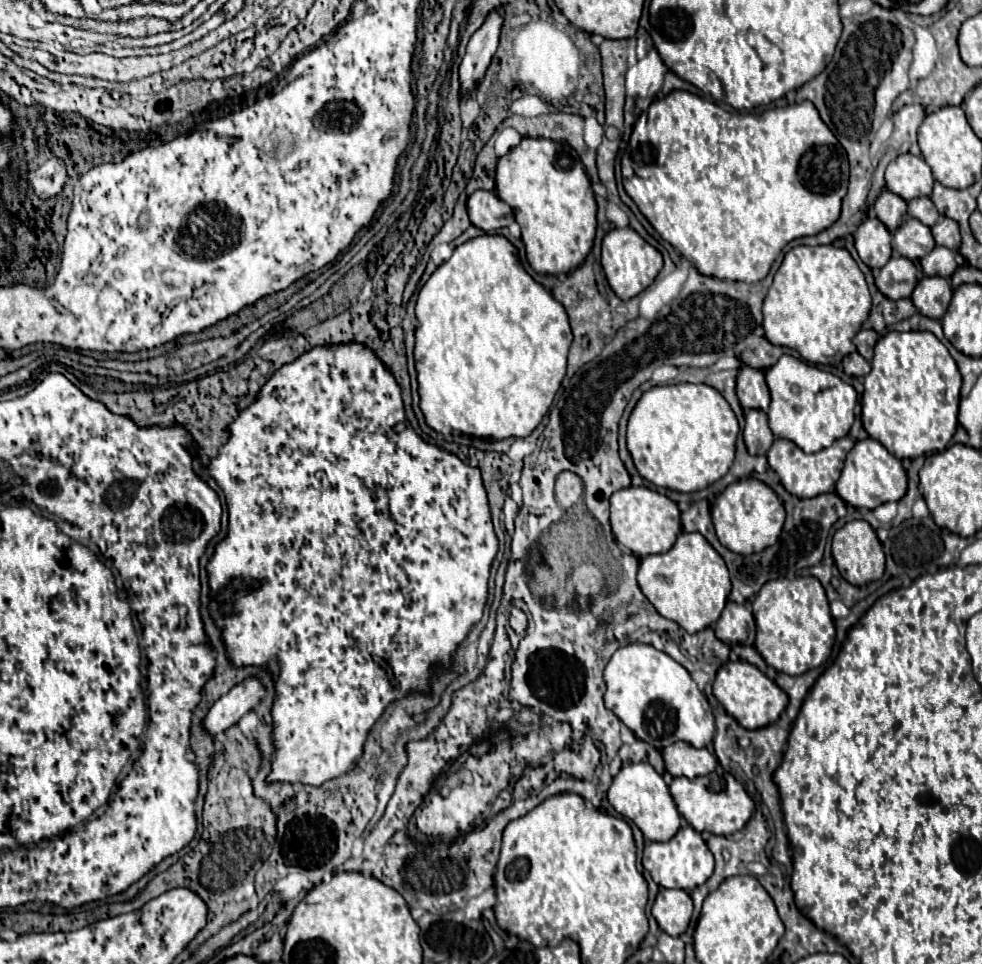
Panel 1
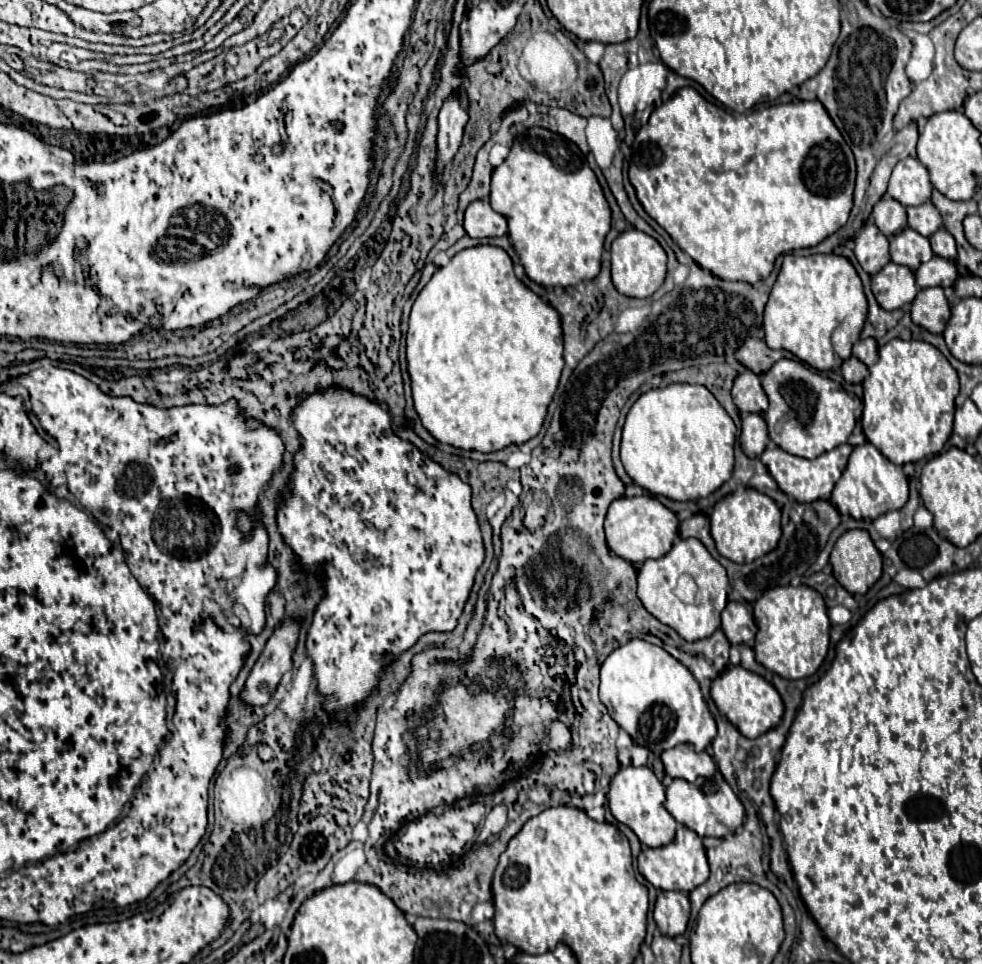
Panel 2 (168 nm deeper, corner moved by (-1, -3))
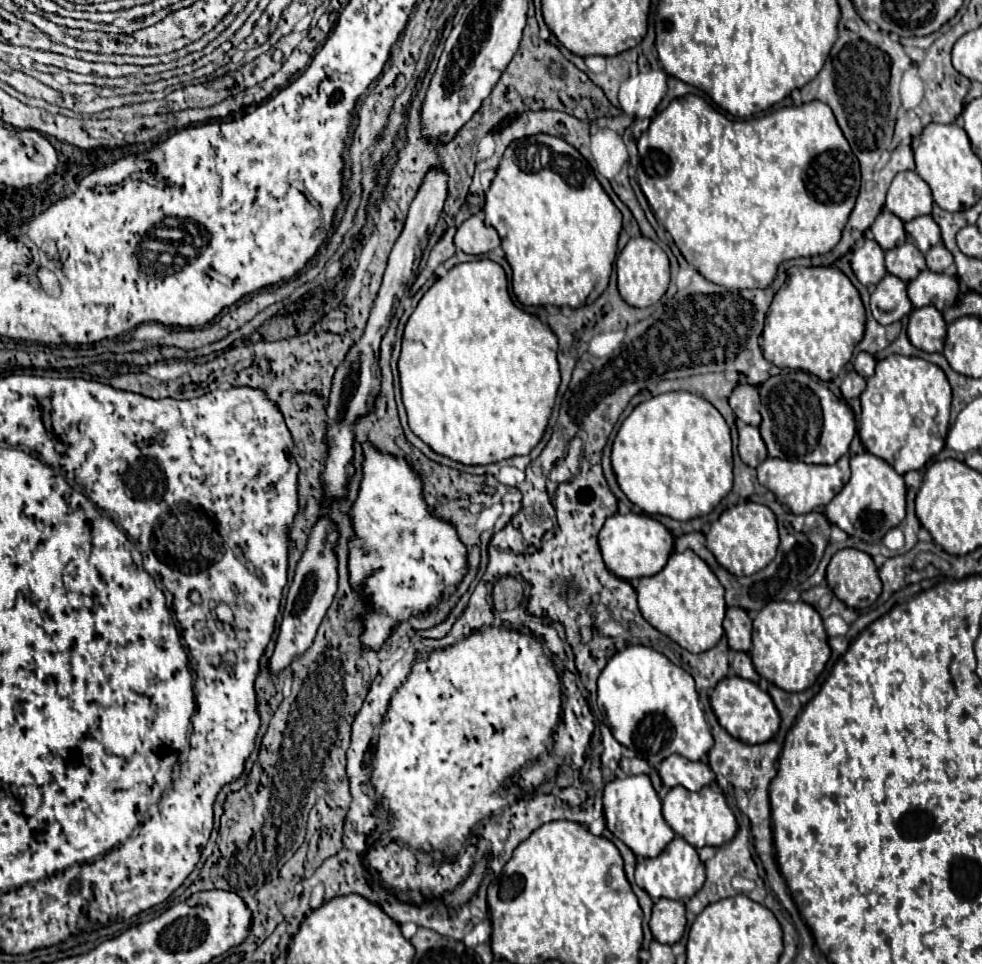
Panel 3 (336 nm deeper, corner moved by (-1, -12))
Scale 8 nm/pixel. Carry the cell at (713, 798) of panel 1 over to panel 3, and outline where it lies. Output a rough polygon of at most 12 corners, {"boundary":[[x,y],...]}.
{"boundary":[[717,783],[673,787],[663,817],[695,849],[737,831]]}

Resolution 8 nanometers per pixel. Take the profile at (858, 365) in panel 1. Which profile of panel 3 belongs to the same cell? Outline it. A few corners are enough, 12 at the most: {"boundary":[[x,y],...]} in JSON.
{"boundary":[[849,371],[841,383],[845,399],[859,397],[865,391],[865,379]]}

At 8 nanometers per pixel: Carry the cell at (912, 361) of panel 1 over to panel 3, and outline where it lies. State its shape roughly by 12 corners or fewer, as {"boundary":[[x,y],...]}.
{"boundary":[[889,355],[861,393],[861,443],[905,475],[947,439],[951,385]]}

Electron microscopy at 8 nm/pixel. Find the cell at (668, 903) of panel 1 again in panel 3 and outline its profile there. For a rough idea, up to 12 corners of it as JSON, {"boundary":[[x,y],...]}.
{"boundary":[[655,901],[649,927],[665,945],[677,943],[687,925],[685,905]]}

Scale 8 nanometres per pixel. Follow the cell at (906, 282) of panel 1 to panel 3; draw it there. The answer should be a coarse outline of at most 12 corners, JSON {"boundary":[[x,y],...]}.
{"boundary":[[887,273],[871,293],[883,325],[909,315],[907,285]]}

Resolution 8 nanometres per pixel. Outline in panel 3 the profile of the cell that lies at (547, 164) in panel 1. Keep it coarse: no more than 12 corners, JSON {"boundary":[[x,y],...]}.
{"boundary":[[507,147],[483,211],[523,305],[593,303],[621,213],[585,157]]}

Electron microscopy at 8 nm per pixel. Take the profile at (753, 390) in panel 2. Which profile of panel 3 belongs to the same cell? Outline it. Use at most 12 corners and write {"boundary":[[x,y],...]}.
{"boundary":[[741,381],[729,397],[733,413],[755,427],[761,423],[759,391]]}

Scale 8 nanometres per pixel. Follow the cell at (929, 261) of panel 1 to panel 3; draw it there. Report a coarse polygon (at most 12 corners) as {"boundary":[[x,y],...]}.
{"boundary":[[927,269],[907,285],[913,307],[955,303],[959,283]]}

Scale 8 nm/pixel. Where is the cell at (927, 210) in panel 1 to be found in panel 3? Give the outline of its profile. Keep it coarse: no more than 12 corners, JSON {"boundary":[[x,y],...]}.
{"boundary":[[931,215],[905,223],[911,243],[923,253],[941,241]]}

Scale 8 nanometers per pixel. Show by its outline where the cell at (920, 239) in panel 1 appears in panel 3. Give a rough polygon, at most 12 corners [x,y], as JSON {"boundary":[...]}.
{"boundary":[[913,243],[887,251],[885,265],[905,283],[927,269]]}

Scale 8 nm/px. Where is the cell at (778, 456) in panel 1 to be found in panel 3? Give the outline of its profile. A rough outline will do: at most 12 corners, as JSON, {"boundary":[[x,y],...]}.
{"boundary":[[767,457],[759,483],[795,515],[823,509],[849,481],[833,465]]}

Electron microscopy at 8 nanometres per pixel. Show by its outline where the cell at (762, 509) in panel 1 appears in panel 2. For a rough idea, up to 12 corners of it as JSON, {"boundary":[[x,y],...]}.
{"boundary":[[753,488],[715,504],[711,536],[737,564],[775,550],[781,512]]}

